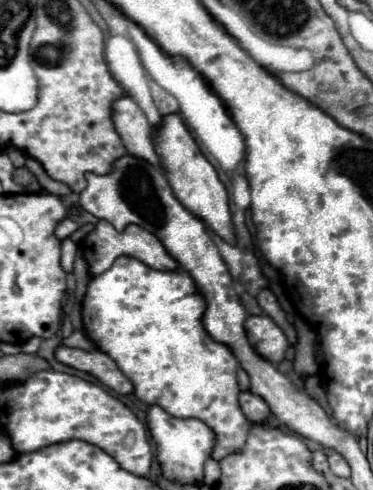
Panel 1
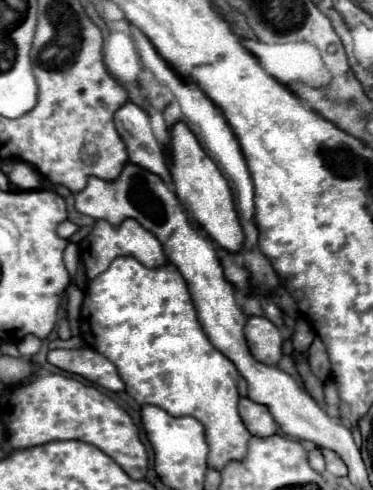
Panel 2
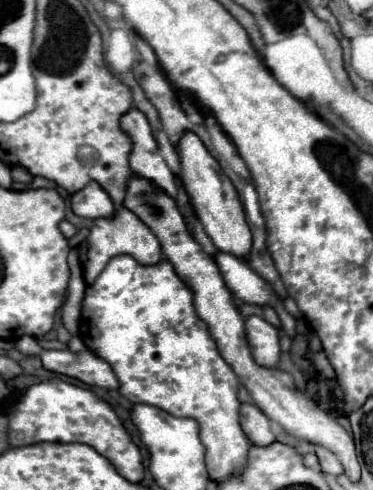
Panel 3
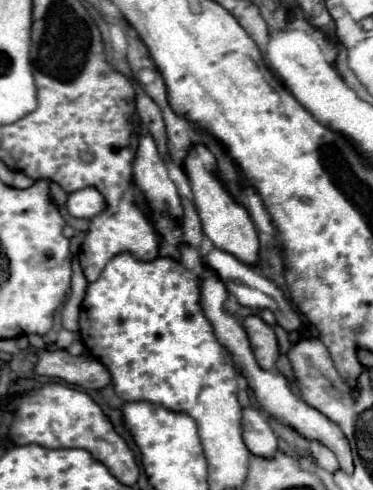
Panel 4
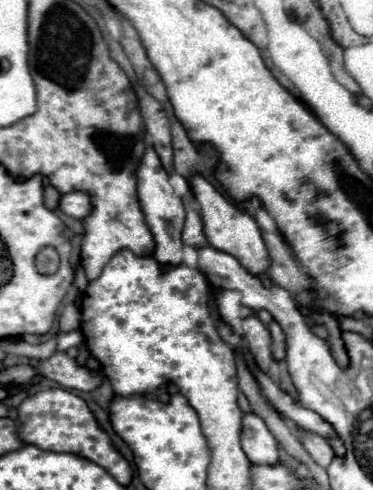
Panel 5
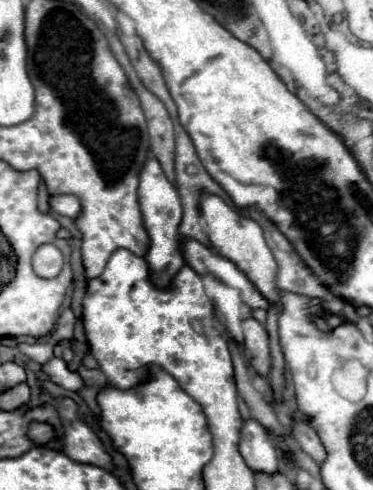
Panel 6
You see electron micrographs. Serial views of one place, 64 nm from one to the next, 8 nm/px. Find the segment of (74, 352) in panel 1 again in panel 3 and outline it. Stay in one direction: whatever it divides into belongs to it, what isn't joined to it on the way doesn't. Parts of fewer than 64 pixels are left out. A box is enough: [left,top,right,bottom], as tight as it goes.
[40,350,118,390]

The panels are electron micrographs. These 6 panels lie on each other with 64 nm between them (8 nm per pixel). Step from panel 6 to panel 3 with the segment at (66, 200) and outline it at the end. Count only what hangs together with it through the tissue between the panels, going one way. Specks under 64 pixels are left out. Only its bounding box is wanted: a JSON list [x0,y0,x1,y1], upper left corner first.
[70,182,114,218]

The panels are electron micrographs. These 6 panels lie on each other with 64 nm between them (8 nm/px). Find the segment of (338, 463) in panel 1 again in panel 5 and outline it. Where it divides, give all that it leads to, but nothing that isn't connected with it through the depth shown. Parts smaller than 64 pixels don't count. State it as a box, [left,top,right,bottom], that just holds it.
[300,430,334,468]

